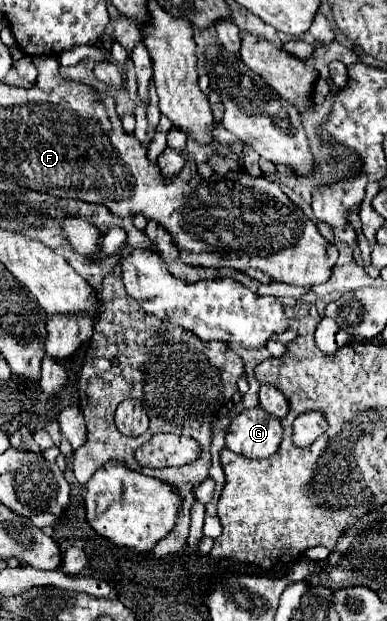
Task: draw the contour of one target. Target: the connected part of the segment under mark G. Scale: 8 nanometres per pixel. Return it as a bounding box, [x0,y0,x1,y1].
[226,407,282,459]

